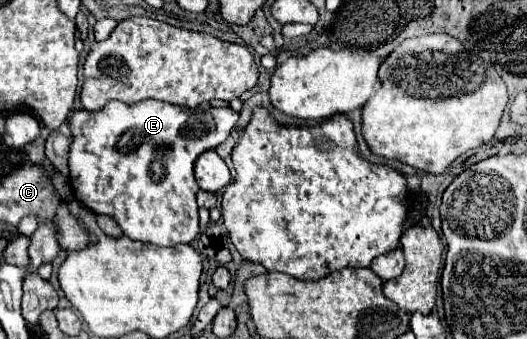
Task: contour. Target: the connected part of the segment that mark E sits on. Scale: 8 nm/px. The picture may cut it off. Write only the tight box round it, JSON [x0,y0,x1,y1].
[69,100,239,246]

